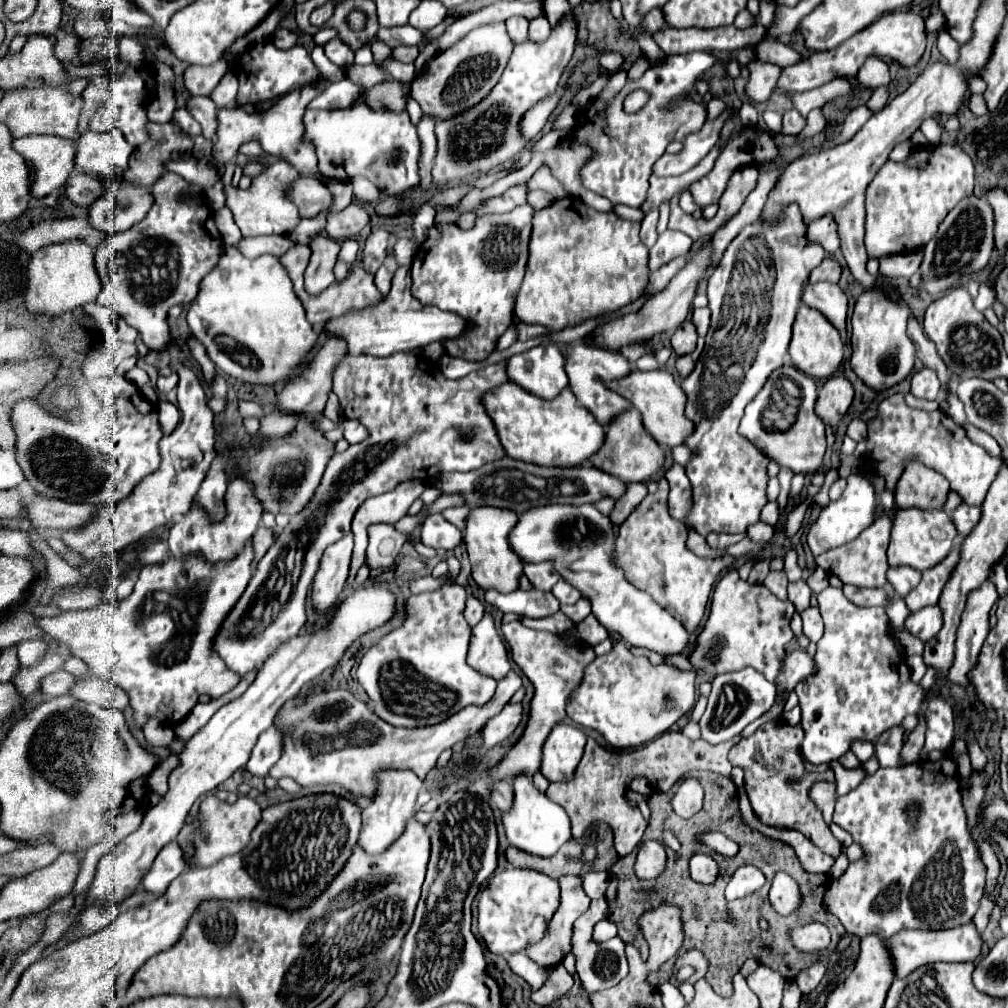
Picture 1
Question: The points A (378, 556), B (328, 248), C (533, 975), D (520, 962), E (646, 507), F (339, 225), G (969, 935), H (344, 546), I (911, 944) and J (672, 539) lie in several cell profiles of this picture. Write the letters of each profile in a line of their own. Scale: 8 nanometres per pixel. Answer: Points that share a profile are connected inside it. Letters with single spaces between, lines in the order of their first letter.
A
B
C D
E J
F
G I
H

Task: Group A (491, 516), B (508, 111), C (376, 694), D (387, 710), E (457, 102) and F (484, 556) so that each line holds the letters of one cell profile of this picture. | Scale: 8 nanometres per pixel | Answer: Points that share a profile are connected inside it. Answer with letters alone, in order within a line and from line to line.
A F
B
C D
E

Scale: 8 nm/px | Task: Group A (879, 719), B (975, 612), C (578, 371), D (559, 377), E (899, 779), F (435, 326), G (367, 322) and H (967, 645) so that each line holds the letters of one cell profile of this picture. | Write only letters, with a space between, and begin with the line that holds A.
A
B H
C
D
E
F G

